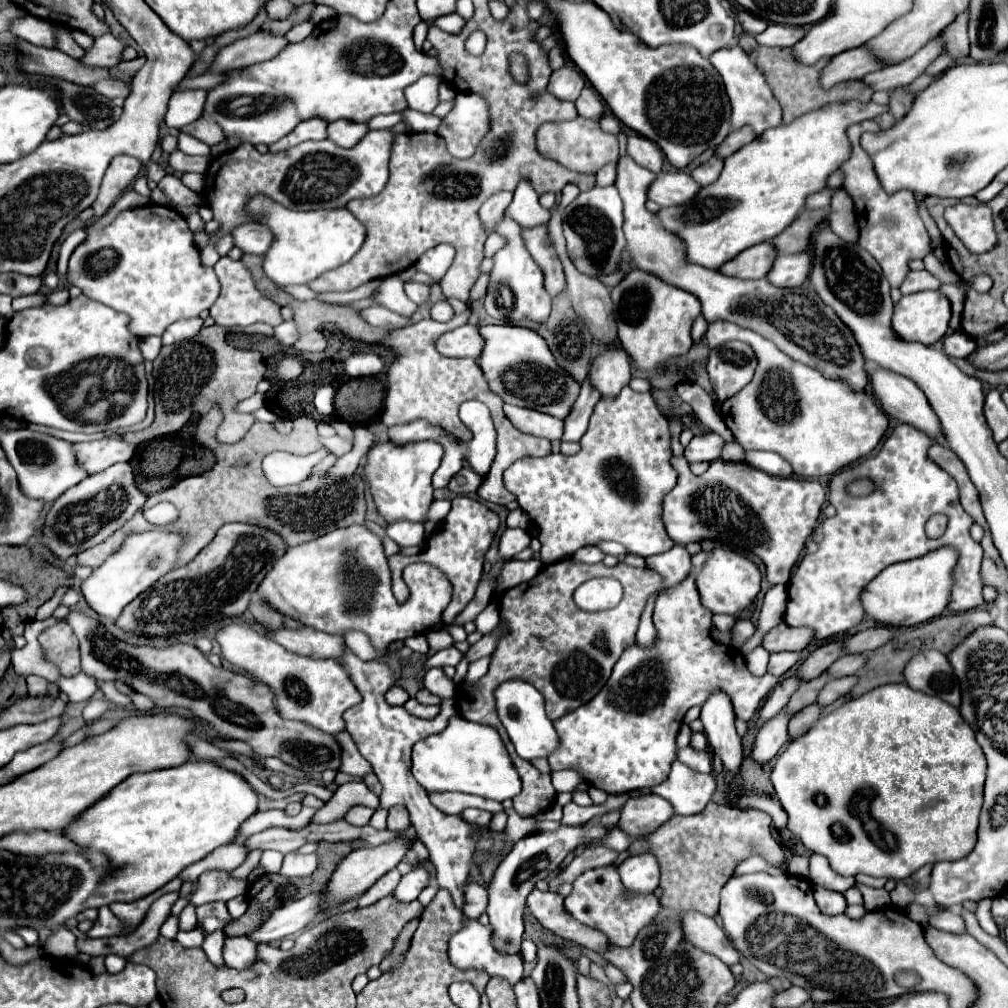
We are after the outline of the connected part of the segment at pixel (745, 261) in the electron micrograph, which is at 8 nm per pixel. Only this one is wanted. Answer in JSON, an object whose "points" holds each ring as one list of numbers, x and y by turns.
{"points":[[761,242,761,244,755,244,755,246,747,248,747,250,743,250,733,260,725,262,719,268,719,272,725,274,725,276,741,278,741,280,765,278,765,274,771,268,775,256,777,256,775,248,769,242]]}

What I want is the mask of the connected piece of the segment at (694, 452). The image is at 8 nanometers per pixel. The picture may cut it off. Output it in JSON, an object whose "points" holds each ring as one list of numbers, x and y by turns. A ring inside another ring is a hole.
{"points":[[707,432,703,436,695,436,687,448,685,448,685,458,689,462,713,462,719,458,723,446,723,438,717,436,715,432]]}

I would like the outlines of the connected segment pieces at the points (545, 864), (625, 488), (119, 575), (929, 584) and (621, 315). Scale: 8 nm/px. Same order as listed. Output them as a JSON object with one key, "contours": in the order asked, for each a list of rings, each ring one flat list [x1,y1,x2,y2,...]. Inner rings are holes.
{"contours":[[[583,824,579,828,561,826,555,832,537,832,527,838,521,838,511,852,503,858,503,862,497,866,495,876,489,884,489,904,487,904,487,916,493,928,493,946,501,954,519,954,521,950,521,936,523,936,523,910,525,910,525,898,535,888,535,880,545,880,547,874,555,872,563,858,575,850,579,844,589,844,591,840,597,840,605,836,605,828]],[[629,386,615,400,601,400,589,420,589,428,581,438,581,452,575,456,549,454,545,458,523,458,511,464,503,482,517,496,519,506,539,528,541,560,553,564,563,556,571,556,583,546,593,546,599,540,623,544,631,554,653,556,669,550,675,542,667,536,661,524,661,500,675,486,677,470,671,466,671,432,667,418,659,412,651,392,637,394]],[[163,530,141,532,125,538,121,550,117,554,111,554,111,558,107,558,99,568,93,570,93,574,87,580,81,582,81,592,87,604,103,620,115,620,133,598,137,598,143,590,157,582,157,578,161,578,173,568,181,540,181,534,171,534]],[[939,548,923,558,887,566,881,574,877,574,877,578,873,578,867,584,867,588,859,596,865,618,885,626,903,628,939,616,947,606,953,566,955,566,955,550,951,548]],[[631,270,613,292,615,320,619,324,619,340,639,370,651,372,675,356,683,356,691,348,691,324,701,314,699,300,685,290,669,286,653,274]]]}

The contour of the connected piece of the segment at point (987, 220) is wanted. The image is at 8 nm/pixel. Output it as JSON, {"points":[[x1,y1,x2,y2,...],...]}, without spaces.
{"points":[[987,204,949,206,945,208,945,220,953,228,957,238,967,246,969,252,983,254,997,246,993,216]]}

